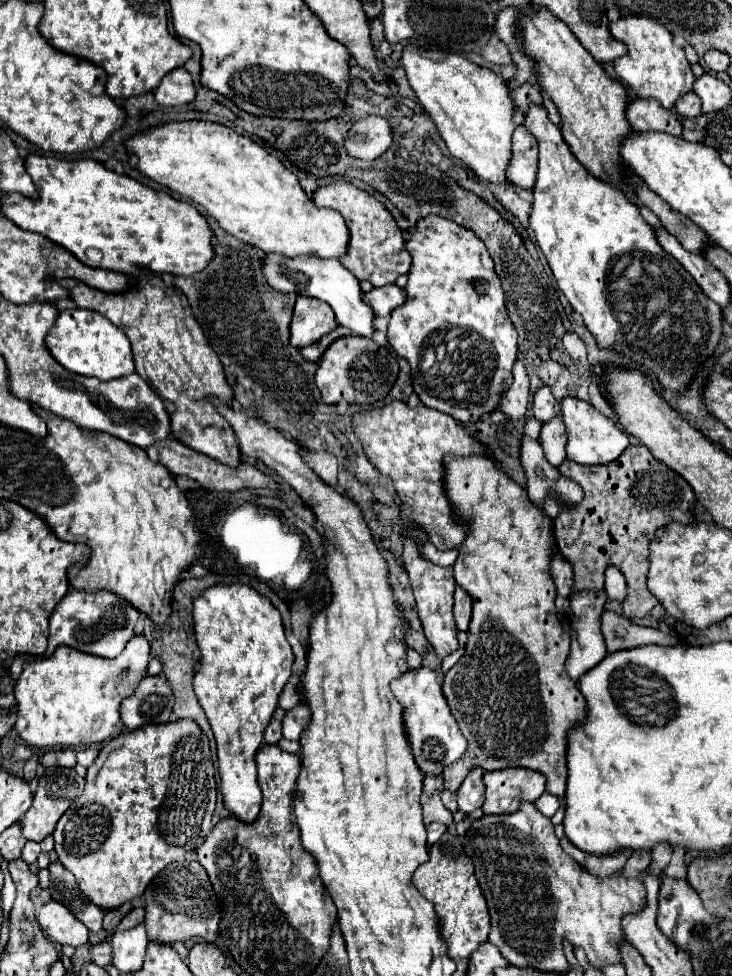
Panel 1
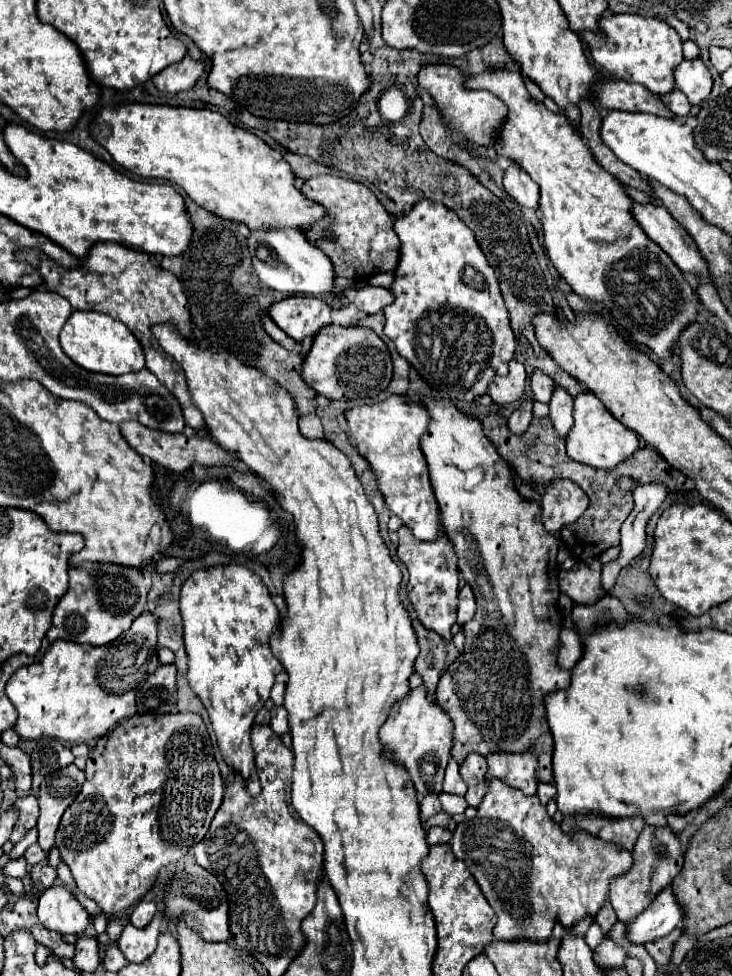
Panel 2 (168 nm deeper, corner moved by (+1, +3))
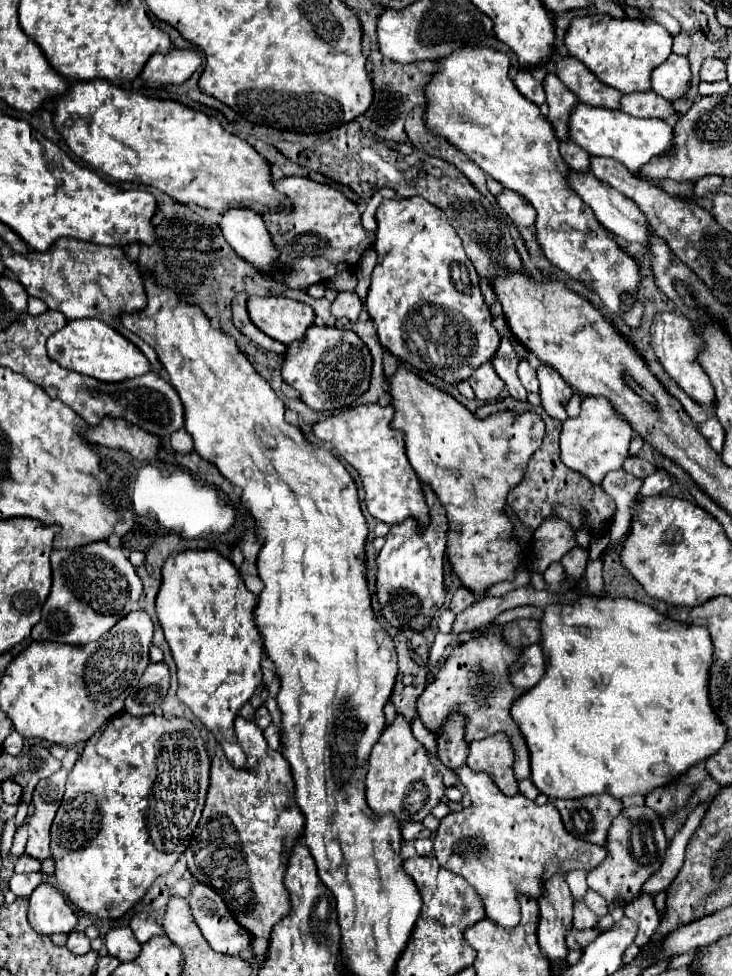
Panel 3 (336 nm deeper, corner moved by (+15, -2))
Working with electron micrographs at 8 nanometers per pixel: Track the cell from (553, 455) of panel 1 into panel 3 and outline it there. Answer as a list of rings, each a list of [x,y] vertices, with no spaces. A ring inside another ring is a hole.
[[[544,364],[538,368],[538,380],[540,380],[542,408],[550,418],[564,422],[568,418],[564,404],[570,400],[572,388],[560,376],[556,376],[550,366],[544,366]]]

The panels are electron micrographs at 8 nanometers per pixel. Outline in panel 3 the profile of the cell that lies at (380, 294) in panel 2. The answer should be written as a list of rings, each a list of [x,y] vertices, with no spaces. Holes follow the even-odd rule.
[[[340,292],[338,298],[332,302],[332,314],[336,318],[346,318],[350,322],[356,322],[360,310],[362,310],[362,300],[356,292]]]

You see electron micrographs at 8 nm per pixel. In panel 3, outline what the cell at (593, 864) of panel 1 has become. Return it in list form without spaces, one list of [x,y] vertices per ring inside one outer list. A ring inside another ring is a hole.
[[[608,794],[578,800],[554,800],[554,806],[572,836],[600,846],[606,844],[608,830],[624,808],[620,800],[608,798]]]

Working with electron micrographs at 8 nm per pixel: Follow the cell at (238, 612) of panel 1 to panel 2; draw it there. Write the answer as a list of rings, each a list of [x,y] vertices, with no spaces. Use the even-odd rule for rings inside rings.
[[[216,565],[210,569],[198,569],[186,579],[180,591],[180,611],[184,621],[184,649],[188,653],[188,683],[210,715],[226,763],[244,777],[248,791],[256,797],[260,793],[260,781],[250,745],[250,729],[256,713],[270,697],[276,675],[282,671],[282,665],[274,659],[268,645],[270,635],[280,625],[278,609],[272,603],[262,579],[254,571],[242,565]]]

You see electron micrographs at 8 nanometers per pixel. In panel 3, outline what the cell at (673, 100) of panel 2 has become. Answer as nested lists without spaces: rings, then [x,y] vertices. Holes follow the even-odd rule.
[[[652,90],[622,96],[620,110],[638,118],[660,118],[660,120],[668,120],[670,116],[676,114],[672,102],[660,98]]]

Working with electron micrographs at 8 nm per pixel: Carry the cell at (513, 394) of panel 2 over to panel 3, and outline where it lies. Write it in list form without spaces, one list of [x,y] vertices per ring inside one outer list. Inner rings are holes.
[[[490,362],[480,366],[470,378],[468,378],[474,394],[482,402],[496,402],[500,398],[500,392],[504,390],[504,382],[496,374]]]

